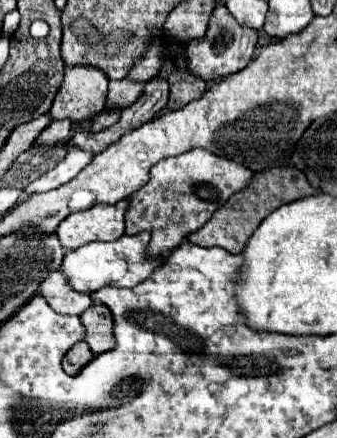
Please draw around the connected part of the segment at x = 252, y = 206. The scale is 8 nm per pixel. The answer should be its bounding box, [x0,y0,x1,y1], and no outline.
[187,168,319,254]

